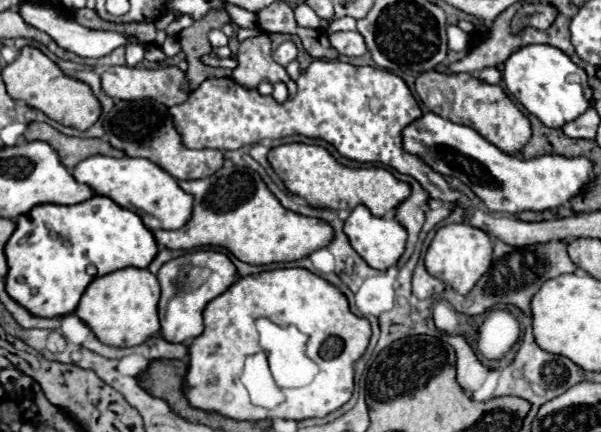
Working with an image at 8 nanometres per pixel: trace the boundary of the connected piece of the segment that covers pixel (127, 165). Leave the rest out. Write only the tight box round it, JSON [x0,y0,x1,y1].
[72,157,192,229]

